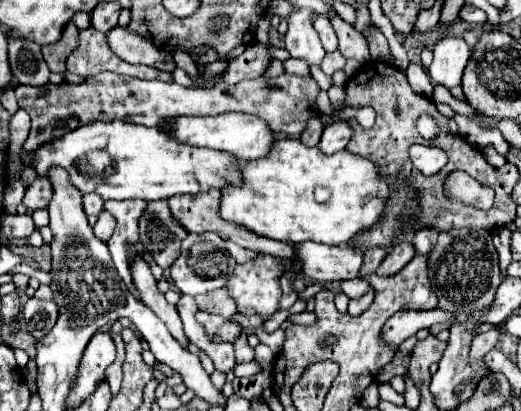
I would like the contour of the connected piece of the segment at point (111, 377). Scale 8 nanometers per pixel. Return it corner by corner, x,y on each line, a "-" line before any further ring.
113,333
113,341
117,345
117,359
107,367
105,371
105,379
111,385
111,393
117,395
119,387
121,387
121,379
123,379
123,363
125,363
125,347
123,347
123,339
119,333

